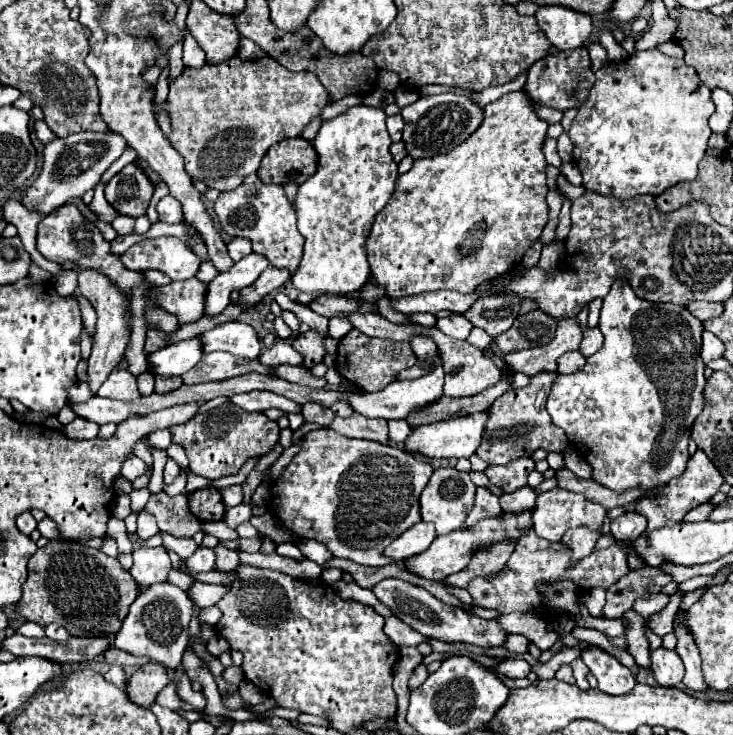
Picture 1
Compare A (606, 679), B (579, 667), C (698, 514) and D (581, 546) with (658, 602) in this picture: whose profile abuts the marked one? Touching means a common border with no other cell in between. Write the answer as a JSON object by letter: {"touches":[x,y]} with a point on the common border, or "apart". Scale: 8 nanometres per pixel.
{"A":"apart","B":"apart","C":"apart","D":"apart"}

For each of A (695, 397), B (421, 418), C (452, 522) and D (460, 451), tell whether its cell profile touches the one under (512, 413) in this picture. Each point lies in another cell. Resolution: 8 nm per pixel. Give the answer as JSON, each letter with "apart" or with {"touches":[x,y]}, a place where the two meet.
{"A":{"touches":[550,417]},"B":{"touches":[499,396]},"C":"apart","D":{"touches":[484,431]}}

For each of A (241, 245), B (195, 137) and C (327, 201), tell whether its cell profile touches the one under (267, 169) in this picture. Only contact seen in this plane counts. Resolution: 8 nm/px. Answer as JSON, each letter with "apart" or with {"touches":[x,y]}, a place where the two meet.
{"A":"apart","B":{"touches":[274,145]},"C":{"touches":[317,164]}}

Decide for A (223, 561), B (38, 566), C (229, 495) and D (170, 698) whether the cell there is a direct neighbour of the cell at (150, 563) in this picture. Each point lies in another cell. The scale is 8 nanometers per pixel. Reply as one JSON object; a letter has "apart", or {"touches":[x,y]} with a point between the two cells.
{"A":"apart","B":{"touches":[133,578]},"C":"apart","D":"apart"}

